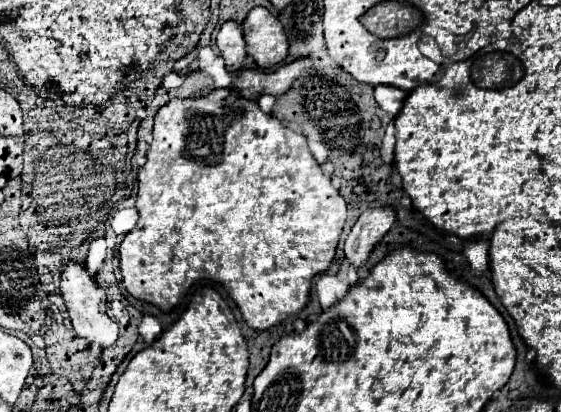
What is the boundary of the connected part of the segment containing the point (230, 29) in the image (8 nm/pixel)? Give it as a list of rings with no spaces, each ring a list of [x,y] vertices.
[[[226,22],[218,36],[216,36],[216,46],[226,62],[226,70],[228,72],[238,72],[244,64],[246,58],[246,50],[244,50],[244,36],[242,36],[242,28],[236,22]]]

